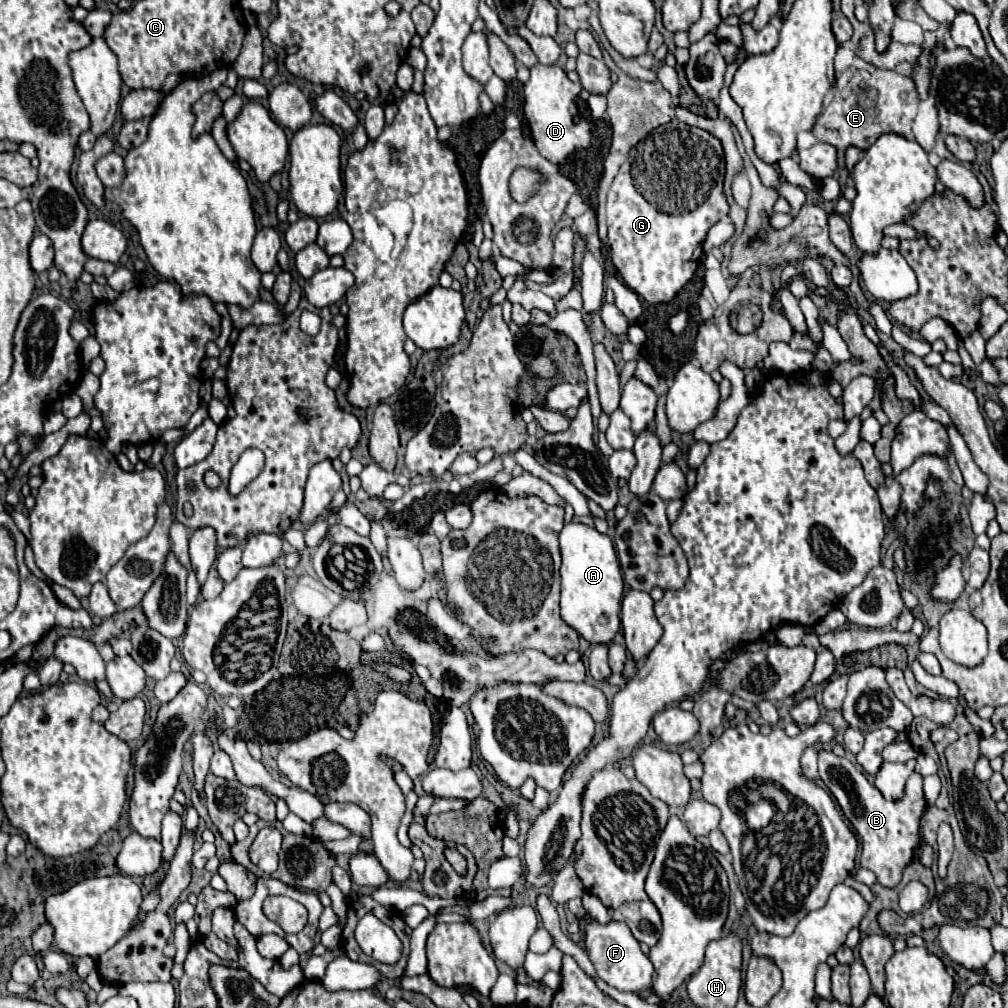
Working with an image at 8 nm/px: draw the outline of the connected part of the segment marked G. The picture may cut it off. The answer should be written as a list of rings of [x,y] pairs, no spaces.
[[[681,121],[653,129],[637,143],[611,181],[605,203],[611,261],[629,289],[647,303],[667,303],[695,275],[709,229],[727,217],[721,141]]]

